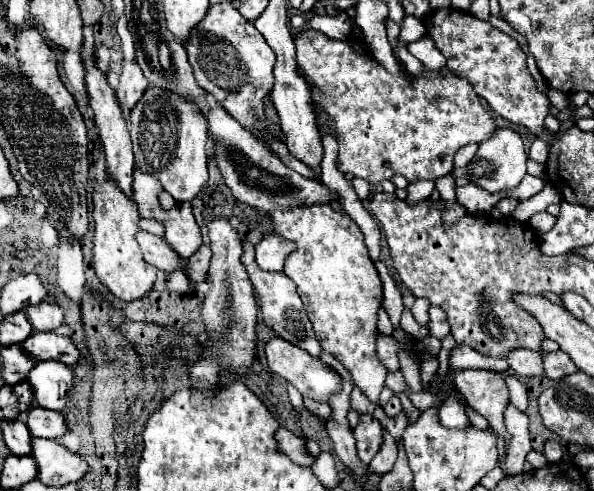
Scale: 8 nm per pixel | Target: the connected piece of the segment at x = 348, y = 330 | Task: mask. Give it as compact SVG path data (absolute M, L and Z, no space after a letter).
M314 205L308 209L290 209L290 211L274 211L266 213L266 217L272 219L276 225L274 233L296 241L296 251L286 259L284 273L296 283L298 295L304 301L306 315L310 317L314 325L314 333L322 345L322 351L336 355L344 367L348 367L348 373L352 375L352 381L362 393L368 397L370 403L378 405L380 391L384 389L384 381L388 375L388 369L380 363L376 353L376 337L378 337L378 311L382 307L382 281L378 277L378 271L374 267L374 261L368 255L368 249L364 247L364 235L360 235L360 227L356 223L340 213L334 211L328 205Z

